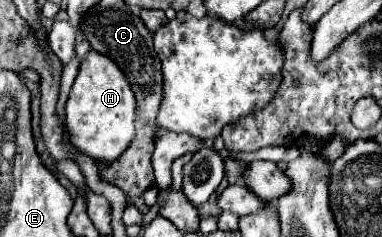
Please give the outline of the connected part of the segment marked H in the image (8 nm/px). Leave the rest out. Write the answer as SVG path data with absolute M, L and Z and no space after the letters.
M89 52L79 66L79 74L65 104L65 128L71 134L71 144L81 154L87 154L97 162L111 164L131 144L135 136L133 120L135 96L127 78L107 56Z

